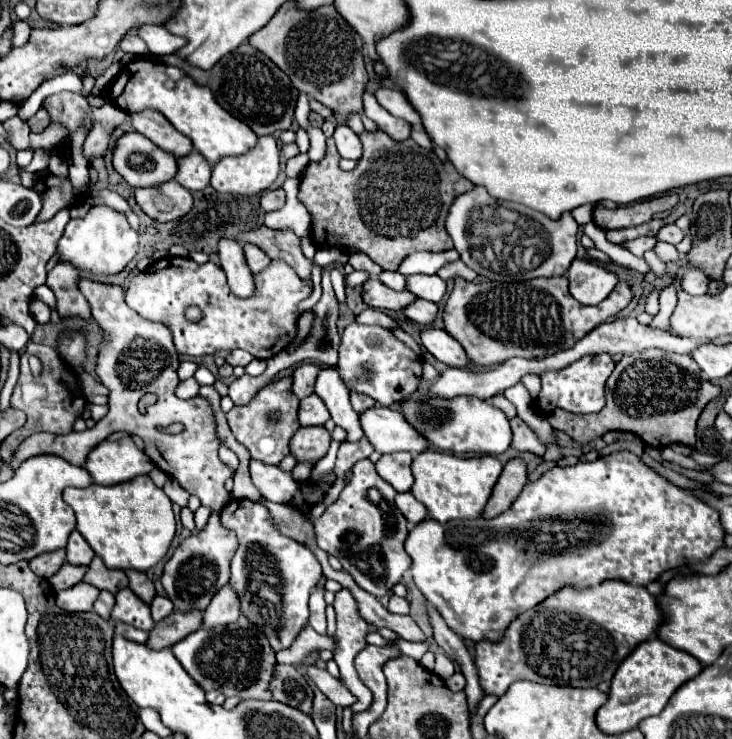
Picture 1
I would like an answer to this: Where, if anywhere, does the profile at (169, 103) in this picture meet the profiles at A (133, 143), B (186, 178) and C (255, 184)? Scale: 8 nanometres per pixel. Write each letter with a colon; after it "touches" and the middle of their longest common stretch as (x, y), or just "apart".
A: apart
B: touches (203, 156)
C: touches (236, 155)

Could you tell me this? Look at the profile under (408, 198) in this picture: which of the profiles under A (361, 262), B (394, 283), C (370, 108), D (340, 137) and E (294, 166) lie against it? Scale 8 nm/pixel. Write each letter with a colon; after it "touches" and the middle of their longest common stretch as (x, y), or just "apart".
A: touches (367, 256)
B: touches (390, 270)
C: touches (391, 137)
D: touches (336, 147)
E: touches (304, 170)

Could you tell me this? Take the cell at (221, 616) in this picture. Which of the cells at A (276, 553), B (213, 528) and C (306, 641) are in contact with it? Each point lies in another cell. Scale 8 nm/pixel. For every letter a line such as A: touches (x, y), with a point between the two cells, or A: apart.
A: touches (238, 596)
B: touches (214, 594)
C: apart

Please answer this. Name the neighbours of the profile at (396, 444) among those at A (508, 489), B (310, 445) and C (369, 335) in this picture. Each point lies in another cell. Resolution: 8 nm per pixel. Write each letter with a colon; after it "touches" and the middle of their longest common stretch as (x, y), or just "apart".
A: apart
B: apart
C: touches (385, 406)

